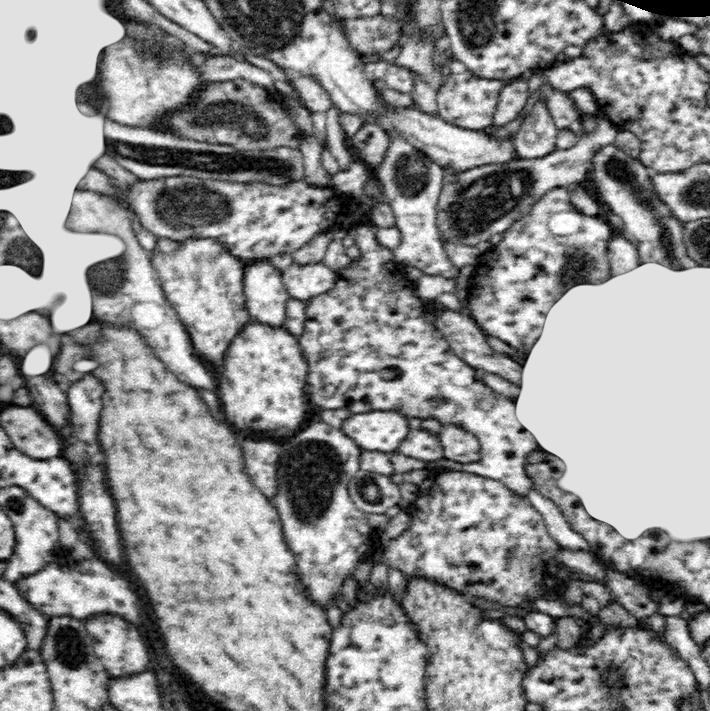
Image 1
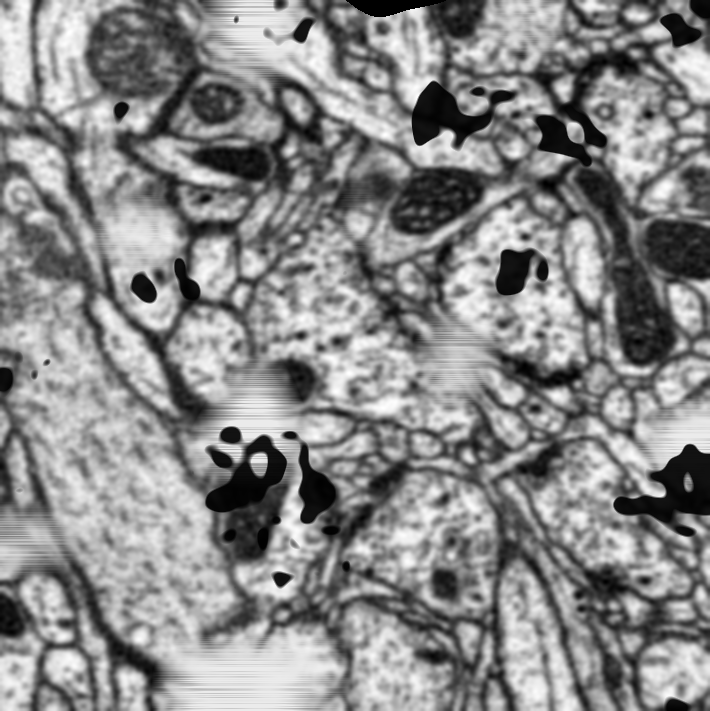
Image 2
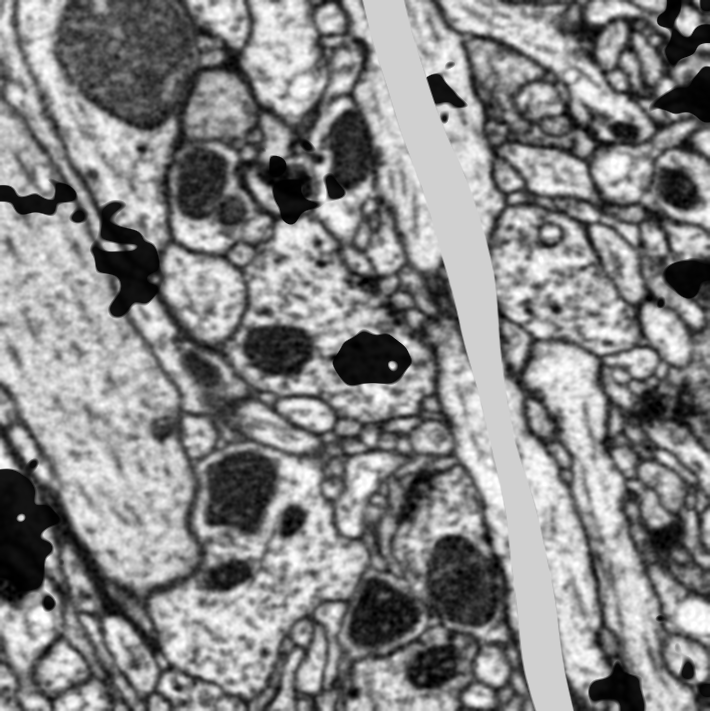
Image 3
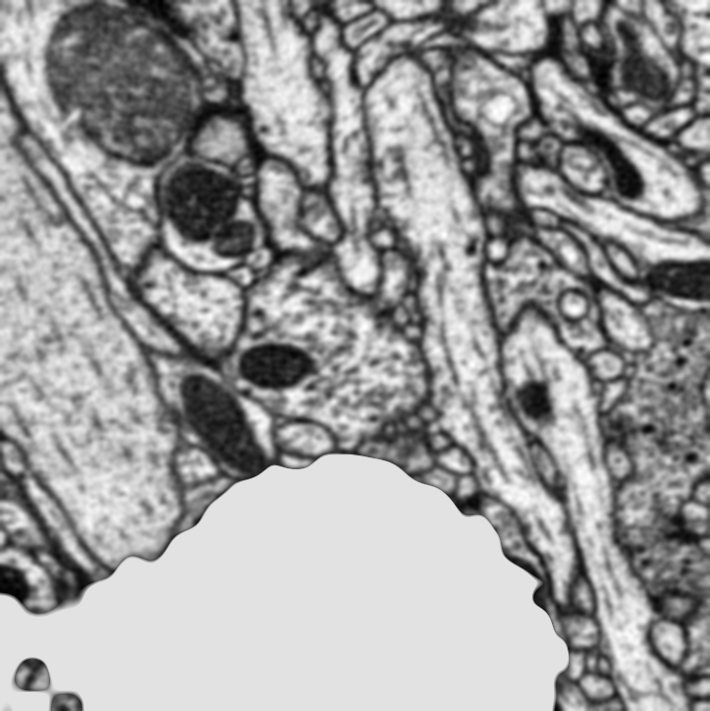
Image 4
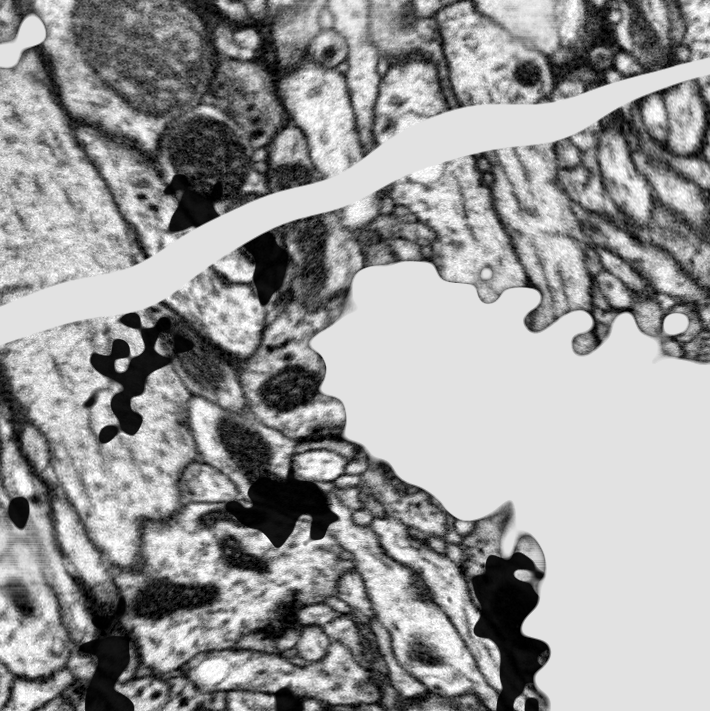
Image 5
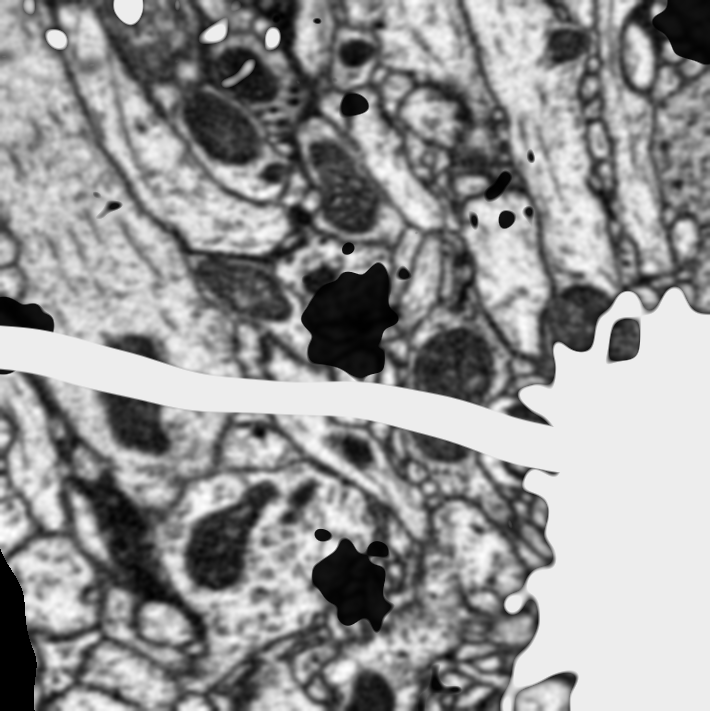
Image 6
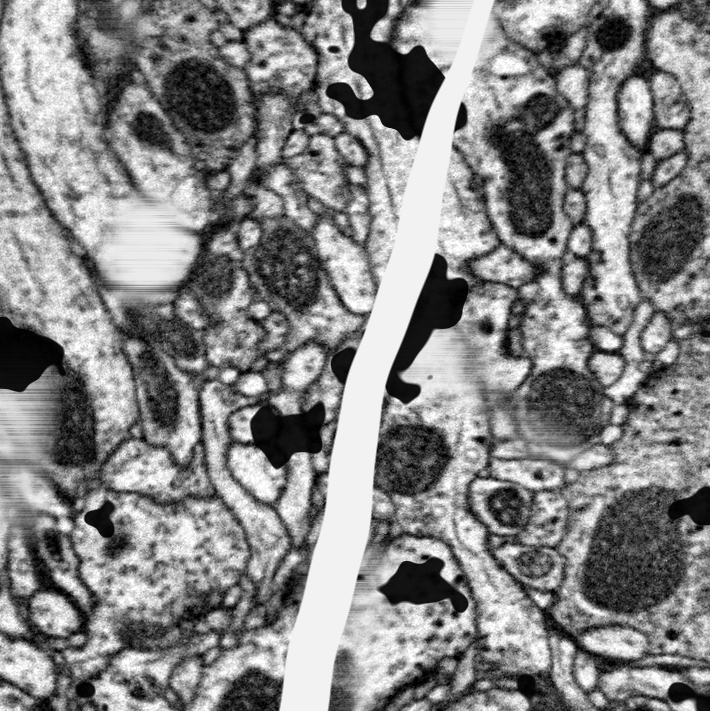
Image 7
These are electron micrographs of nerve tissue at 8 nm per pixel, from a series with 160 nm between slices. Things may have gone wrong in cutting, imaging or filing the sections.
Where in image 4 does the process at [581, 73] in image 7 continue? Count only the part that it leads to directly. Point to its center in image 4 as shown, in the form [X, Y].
[520, 24]

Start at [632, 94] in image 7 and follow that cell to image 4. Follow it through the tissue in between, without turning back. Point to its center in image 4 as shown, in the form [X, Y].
[583, 169]

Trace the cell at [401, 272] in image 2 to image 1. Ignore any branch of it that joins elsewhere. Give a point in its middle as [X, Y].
[413, 184]

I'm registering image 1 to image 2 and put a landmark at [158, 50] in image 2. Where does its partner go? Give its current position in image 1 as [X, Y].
[194, 67]

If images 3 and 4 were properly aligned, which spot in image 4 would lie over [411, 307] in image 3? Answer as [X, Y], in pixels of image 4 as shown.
[428, 313]

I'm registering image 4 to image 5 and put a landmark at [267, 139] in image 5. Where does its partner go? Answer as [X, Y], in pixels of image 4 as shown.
[250, 175]

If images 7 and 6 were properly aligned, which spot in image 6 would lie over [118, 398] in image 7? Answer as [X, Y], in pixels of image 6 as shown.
[203, 356]

